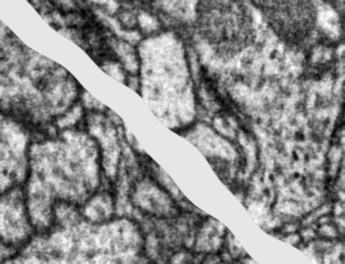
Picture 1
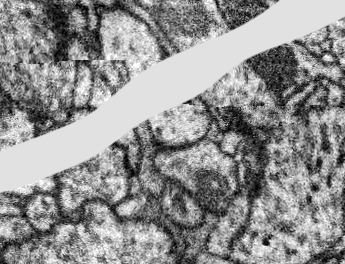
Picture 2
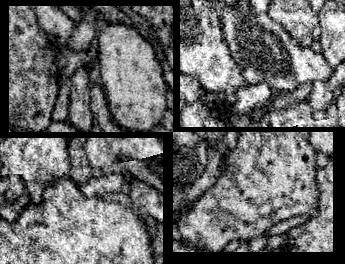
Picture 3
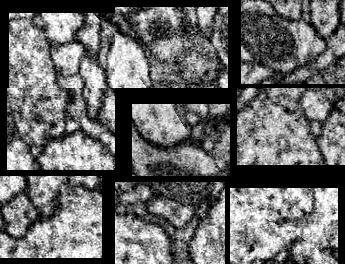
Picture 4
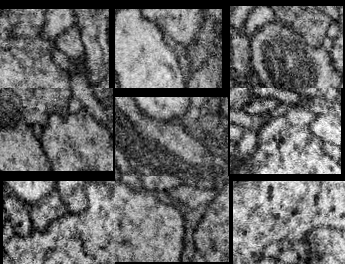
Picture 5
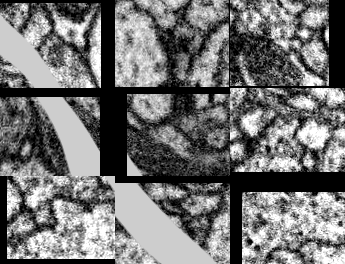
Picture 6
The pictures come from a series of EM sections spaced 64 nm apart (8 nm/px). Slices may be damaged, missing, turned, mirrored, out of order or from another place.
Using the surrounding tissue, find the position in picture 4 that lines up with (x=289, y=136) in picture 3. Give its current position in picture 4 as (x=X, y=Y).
(x=285, y=113)

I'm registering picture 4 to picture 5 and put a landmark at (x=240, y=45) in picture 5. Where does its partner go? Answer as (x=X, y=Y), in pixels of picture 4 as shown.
(x=205, y=38)

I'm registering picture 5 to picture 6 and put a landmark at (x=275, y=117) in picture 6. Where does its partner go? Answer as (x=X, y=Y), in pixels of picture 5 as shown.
(x=280, y=112)

